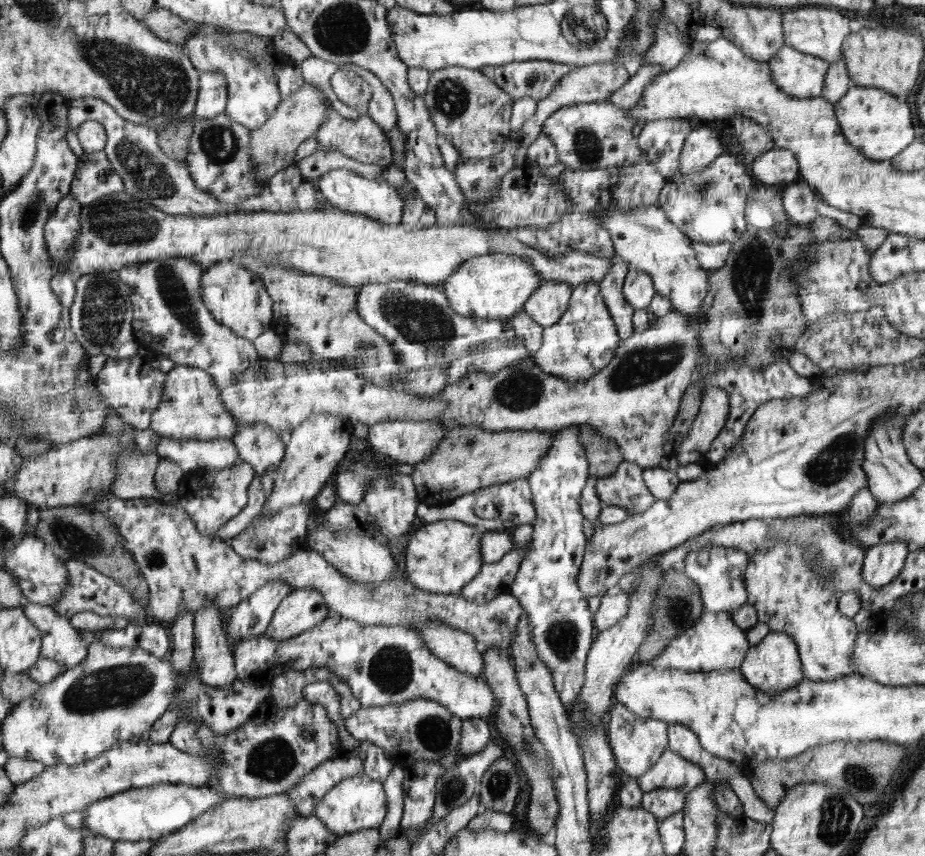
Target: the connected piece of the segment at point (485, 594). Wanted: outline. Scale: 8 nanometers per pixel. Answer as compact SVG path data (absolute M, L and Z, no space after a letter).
M528 541L524 549L516 549L514 545L512 550L498 562L484 562L476 578L472 579L459 595L464 596L466 600L475 601L476 604L488 604L494 598L510 593L514 579L519 574L520 564L530 550L532 542Z

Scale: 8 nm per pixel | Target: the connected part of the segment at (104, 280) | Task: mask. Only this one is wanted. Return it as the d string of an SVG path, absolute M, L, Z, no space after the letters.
M114 271L88 273L76 276L75 279L74 302L69 308L71 328L87 356L106 354L121 359L136 355L139 344L132 324L132 301L128 295L128 285L124 285Z

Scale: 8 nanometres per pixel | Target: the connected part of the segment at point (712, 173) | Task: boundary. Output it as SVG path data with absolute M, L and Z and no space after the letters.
M734 153L719 156L710 167L702 172L684 174L677 171L672 177L666 178L667 184L663 187L662 194L658 200L660 207L664 209L667 216L679 229L691 238L692 242L706 242L706 244L718 244L720 242L730 242L734 245L738 242L746 230L746 220L744 220L744 208L746 208L746 194L750 192L750 176L744 170L744 166L738 164L734 158Z

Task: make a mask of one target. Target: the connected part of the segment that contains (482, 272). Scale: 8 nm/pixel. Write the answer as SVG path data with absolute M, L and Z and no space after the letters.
M492 252L492 254L486 256L476 256L468 259L440 288L443 289L444 295L448 297L451 307L462 316L509 321L514 315L523 310L526 302L535 294L543 281L534 265L528 263L524 256Z

